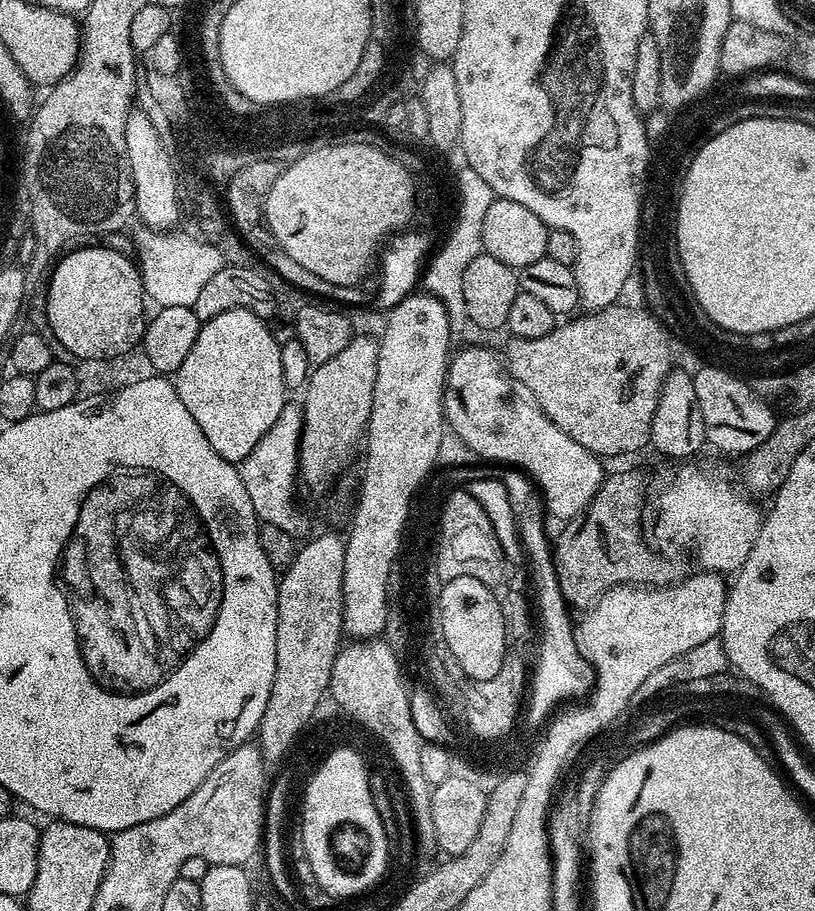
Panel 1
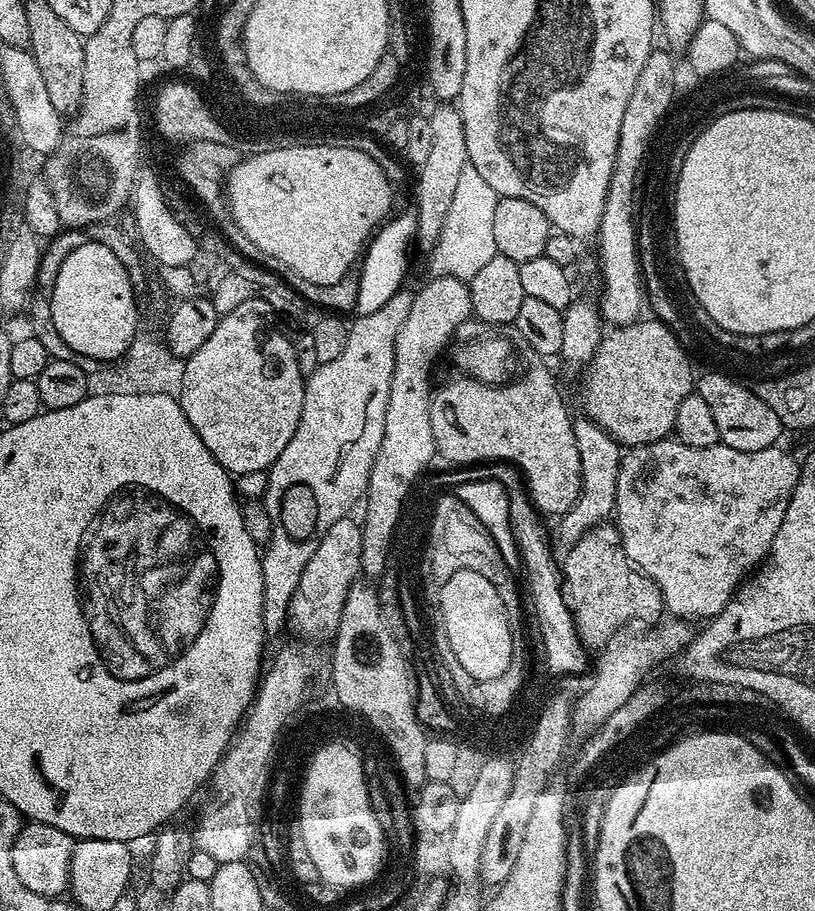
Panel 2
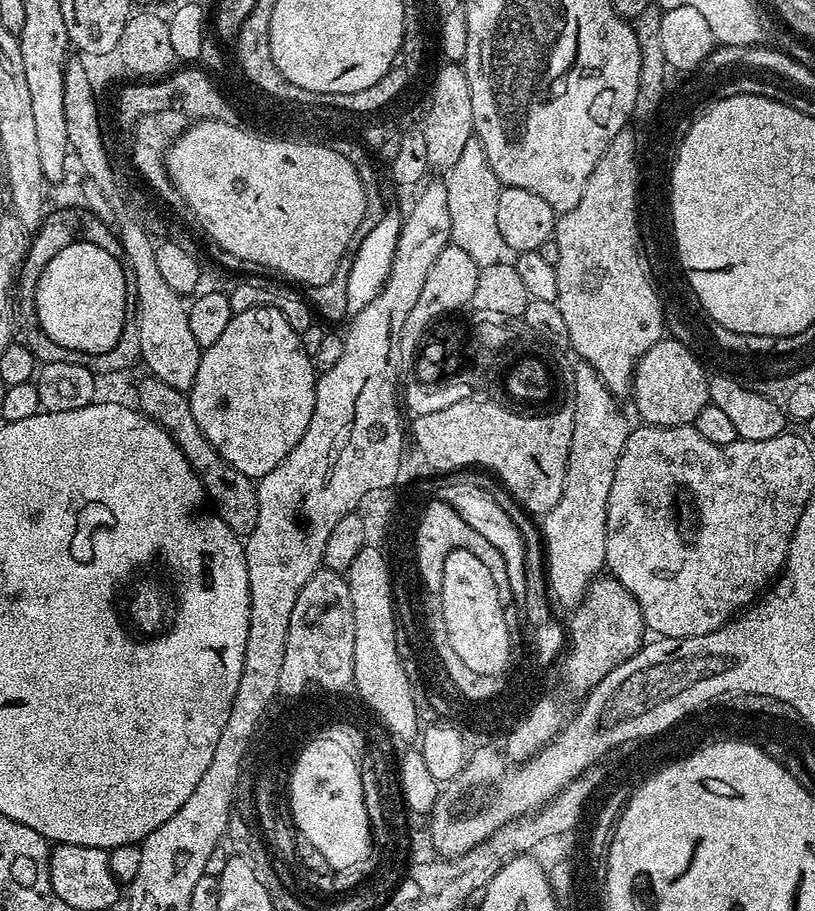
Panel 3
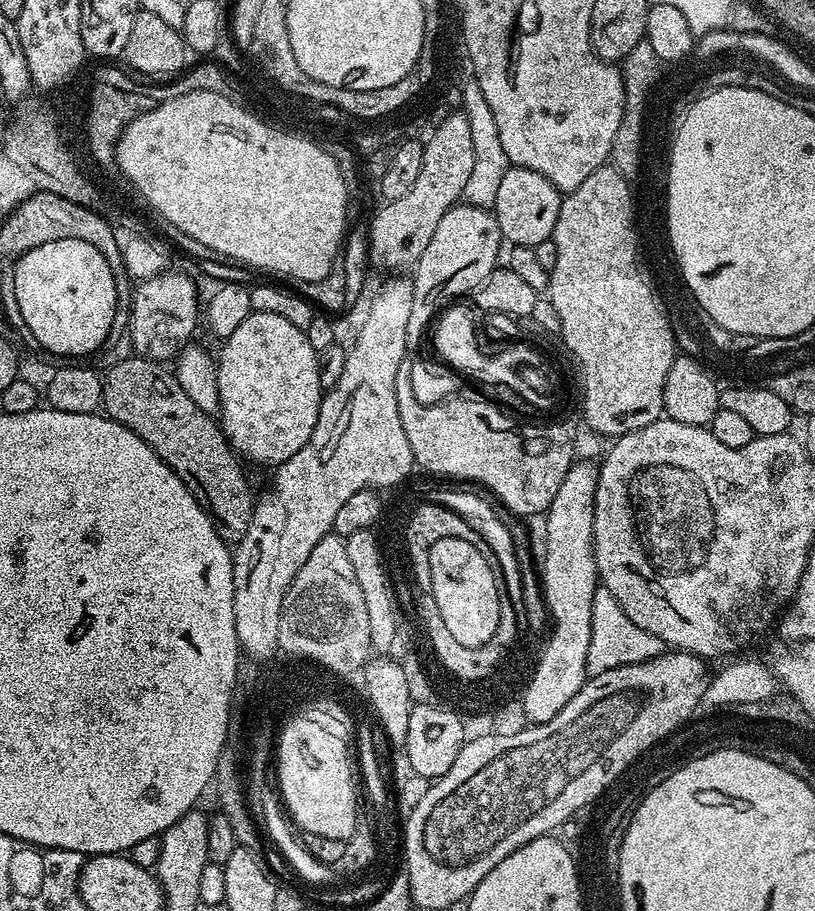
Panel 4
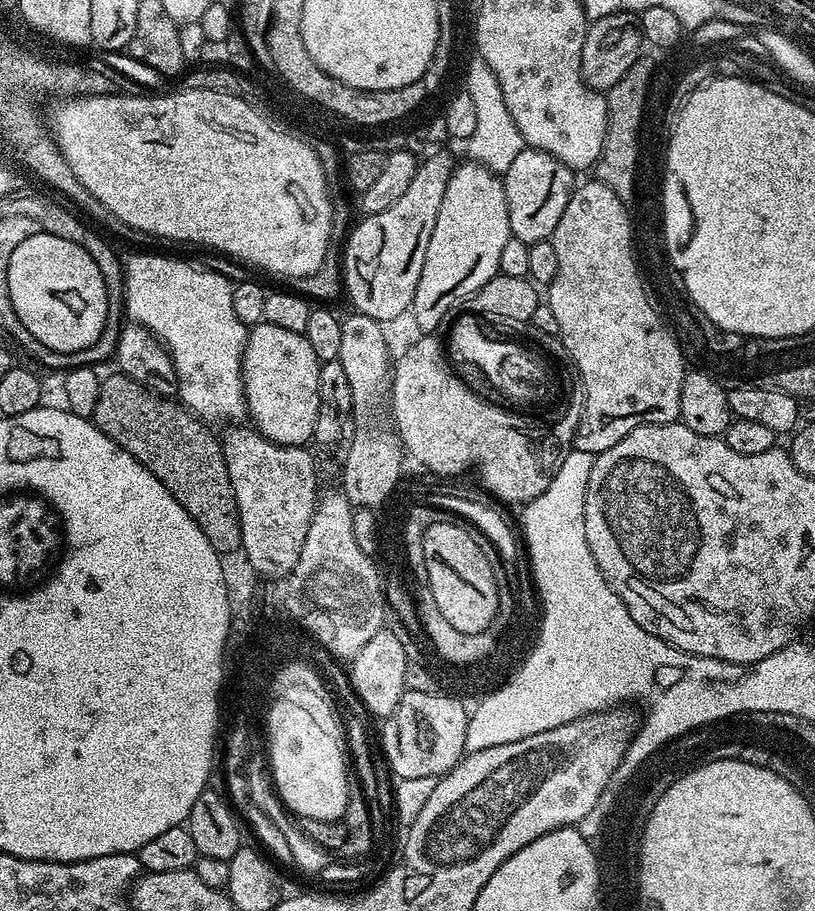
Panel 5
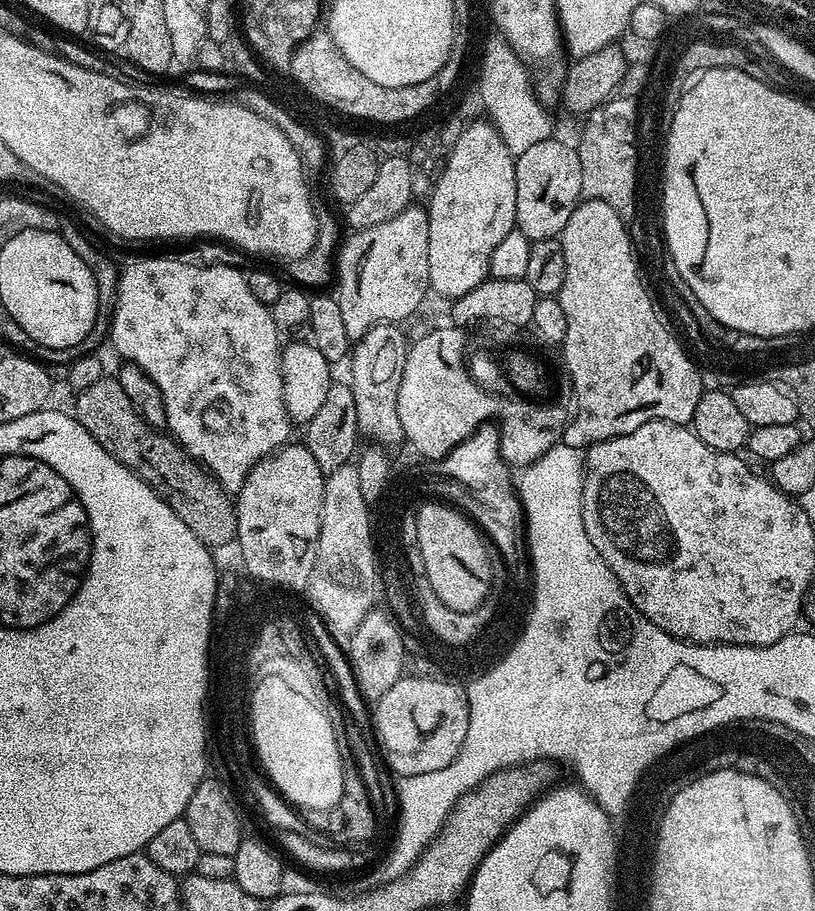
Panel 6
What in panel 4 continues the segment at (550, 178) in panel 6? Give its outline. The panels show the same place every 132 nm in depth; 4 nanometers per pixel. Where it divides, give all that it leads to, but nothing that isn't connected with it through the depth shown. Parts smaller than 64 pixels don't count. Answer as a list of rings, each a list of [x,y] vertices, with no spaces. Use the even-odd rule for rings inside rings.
[[[509,166],[498,185],[498,198],[494,198],[492,203],[501,237],[509,245],[536,249],[538,242],[546,242],[552,238],[552,231],[556,229],[558,222],[561,199],[561,192],[546,178],[542,178],[542,174]]]

